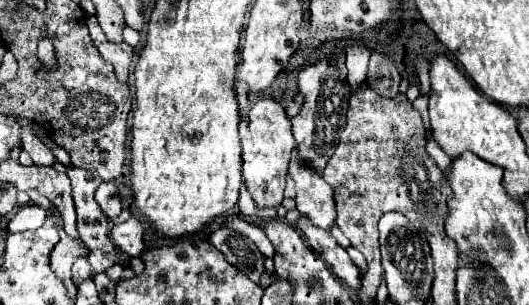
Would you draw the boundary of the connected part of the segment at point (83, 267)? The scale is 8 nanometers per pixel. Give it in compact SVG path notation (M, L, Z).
M78 257L76 263L72 265L72 281L74 285L78 285L84 279L90 279L90 263L86 257Z

